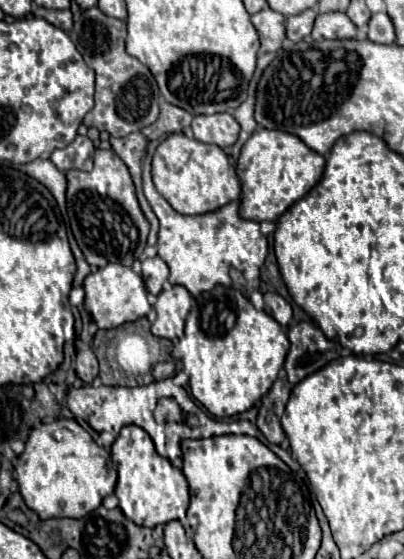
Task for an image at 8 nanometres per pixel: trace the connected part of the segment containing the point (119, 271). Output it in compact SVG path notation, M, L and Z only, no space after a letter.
M109 263L107 267L97 269L95 273L87 275L83 281L85 289L85 307L91 307L91 317L99 329L115 329L123 323L133 323L141 317L147 317L151 311L151 303L147 301L147 289L141 279L131 267Z

